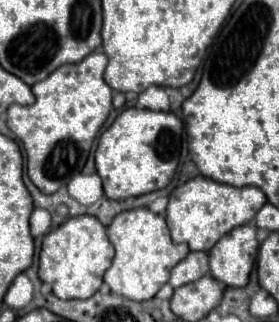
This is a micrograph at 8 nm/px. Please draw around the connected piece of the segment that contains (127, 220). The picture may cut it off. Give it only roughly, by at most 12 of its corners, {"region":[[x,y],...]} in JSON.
{"region":[[148,208],[106,228],[116,248],[104,282],[138,302],[154,298],[190,252]]}

